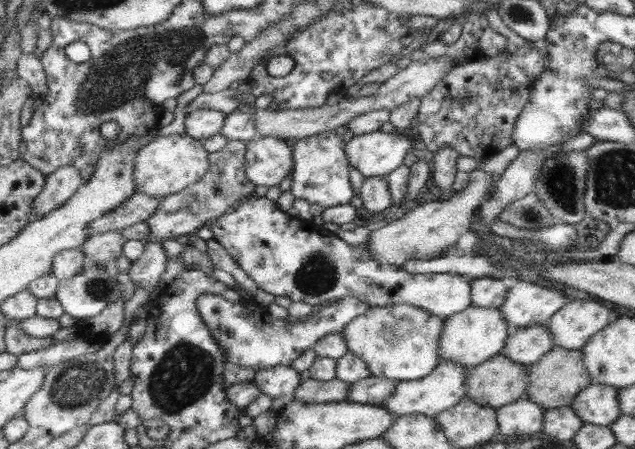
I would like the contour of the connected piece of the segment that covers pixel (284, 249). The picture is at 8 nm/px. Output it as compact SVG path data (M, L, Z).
M264 196L245 200L236 210L209 221L206 226L212 230L214 239L230 251L236 262L258 283L262 291L287 297L293 302L306 302L319 309L326 304L354 297L364 299L366 303L370 303L370 307L410 303L438 317L446 318L472 306L472 281L464 280L455 273L408 274L396 265L380 263L369 250L369 237L364 243L350 245L340 236L336 236L334 231L324 229L320 221L309 222L288 215L278 208L276 202L271 202Z

